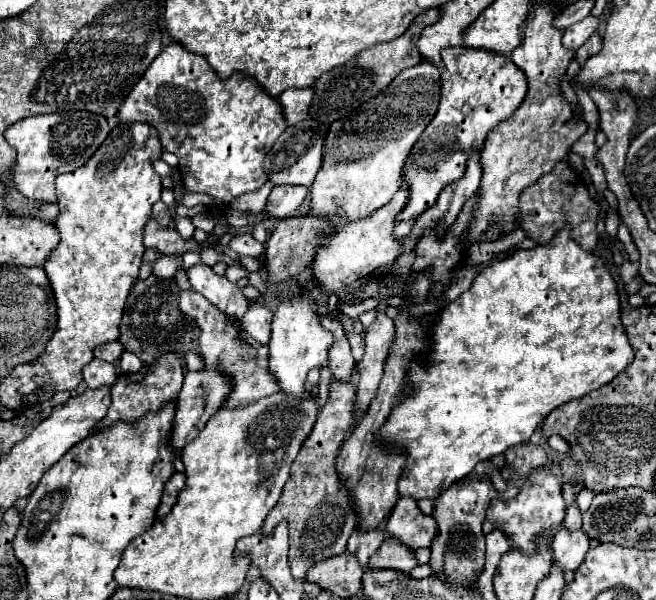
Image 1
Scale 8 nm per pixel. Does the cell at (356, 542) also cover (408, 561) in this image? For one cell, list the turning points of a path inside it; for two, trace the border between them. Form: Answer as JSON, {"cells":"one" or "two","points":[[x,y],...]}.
{"cells":"two","points":[[363,565],[365,565],[365,563],[368,563],[368,560],[376,553],[376,550],[380,548],[386,536]]}

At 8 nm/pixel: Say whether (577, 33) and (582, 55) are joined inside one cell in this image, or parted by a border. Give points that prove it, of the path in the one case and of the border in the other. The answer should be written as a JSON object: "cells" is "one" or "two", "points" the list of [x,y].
{"cells":"two","points":[[575,51],[578,51],[580,49],[580,46],[583,46],[584,42],[586,42],[586,40],[594,32],[597,32]]}

